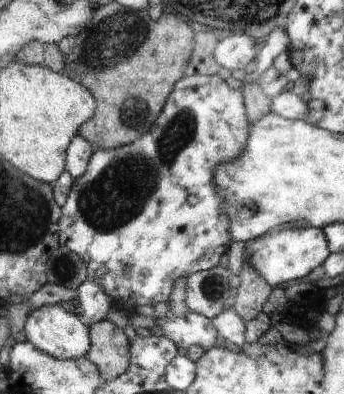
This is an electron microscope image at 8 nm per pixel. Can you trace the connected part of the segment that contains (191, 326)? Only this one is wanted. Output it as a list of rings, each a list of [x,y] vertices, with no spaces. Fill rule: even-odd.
[[[191,311],[179,317],[172,317],[172,319],[158,317],[157,326],[163,330],[166,338],[175,342],[177,347],[185,349],[201,347],[201,349],[208,350],[224,342],[210,318]]]

